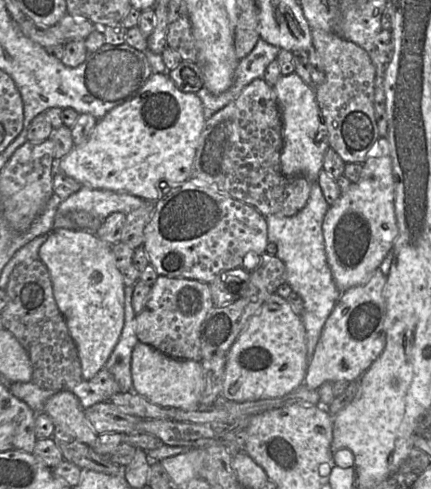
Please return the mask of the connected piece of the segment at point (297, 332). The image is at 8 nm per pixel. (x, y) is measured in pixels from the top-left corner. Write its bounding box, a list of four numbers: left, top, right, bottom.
[221,293,308,402]

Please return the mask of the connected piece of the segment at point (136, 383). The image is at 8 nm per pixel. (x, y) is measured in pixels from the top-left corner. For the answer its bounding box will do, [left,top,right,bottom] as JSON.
[131,341,201,410]

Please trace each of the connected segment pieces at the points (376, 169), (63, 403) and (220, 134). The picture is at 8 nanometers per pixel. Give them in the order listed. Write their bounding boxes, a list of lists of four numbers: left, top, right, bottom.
[[322,137,398,292],[43,390,98,448],[191,78,315,217]]

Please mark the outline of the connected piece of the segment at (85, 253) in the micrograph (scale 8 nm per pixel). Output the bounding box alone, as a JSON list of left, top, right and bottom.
[38,229,125,380]

